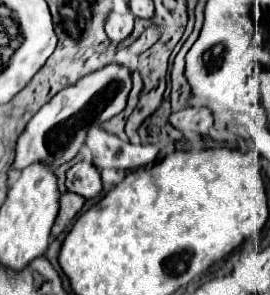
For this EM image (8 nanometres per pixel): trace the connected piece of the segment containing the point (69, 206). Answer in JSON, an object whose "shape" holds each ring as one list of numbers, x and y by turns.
{"shape":[[74,192,62,194,60,212,58,212,58,218,56,218,54,226,52,226,52,236,54,238,58,238,66,230,66,226,74,220,74,216,82,210,82,206,84,206,84,198,82,196,78,196]]}

